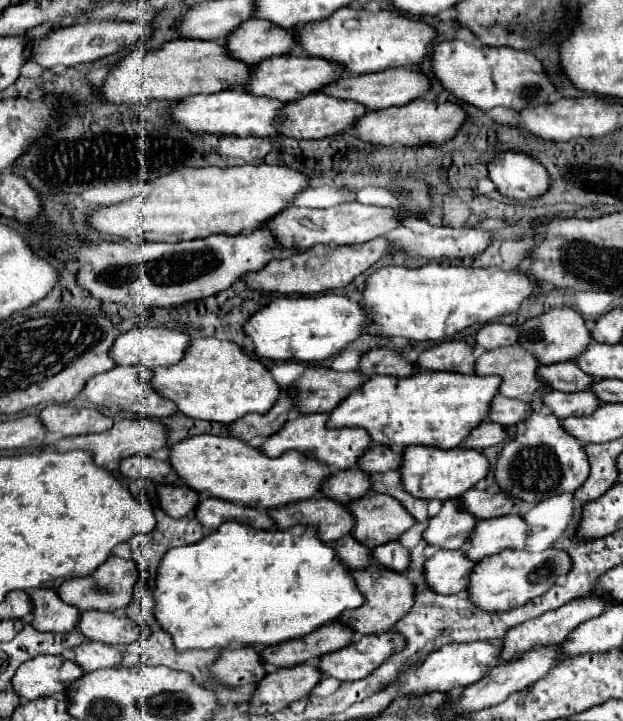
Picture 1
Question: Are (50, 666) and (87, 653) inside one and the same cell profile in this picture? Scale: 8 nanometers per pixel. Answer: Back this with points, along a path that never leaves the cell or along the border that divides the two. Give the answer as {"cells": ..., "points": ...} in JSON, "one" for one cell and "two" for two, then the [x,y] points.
{"cells":"two","points":[[70,657],[74,661],[74,664],[77,664],[78,668],[81,668],[82,672],[84,673]]}

